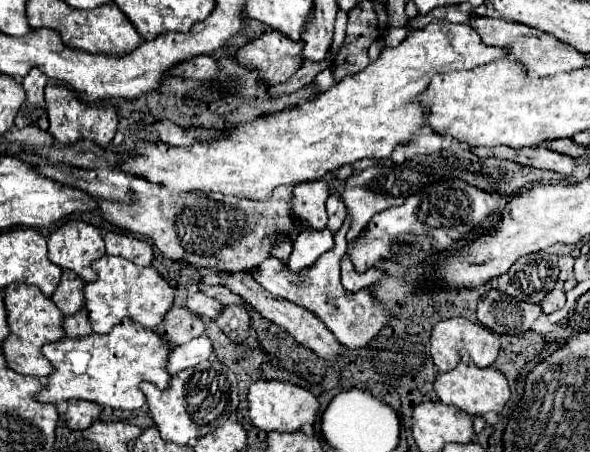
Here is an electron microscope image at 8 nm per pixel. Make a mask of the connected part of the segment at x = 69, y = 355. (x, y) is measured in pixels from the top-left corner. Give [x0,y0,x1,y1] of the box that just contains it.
[36,318,172,410]

